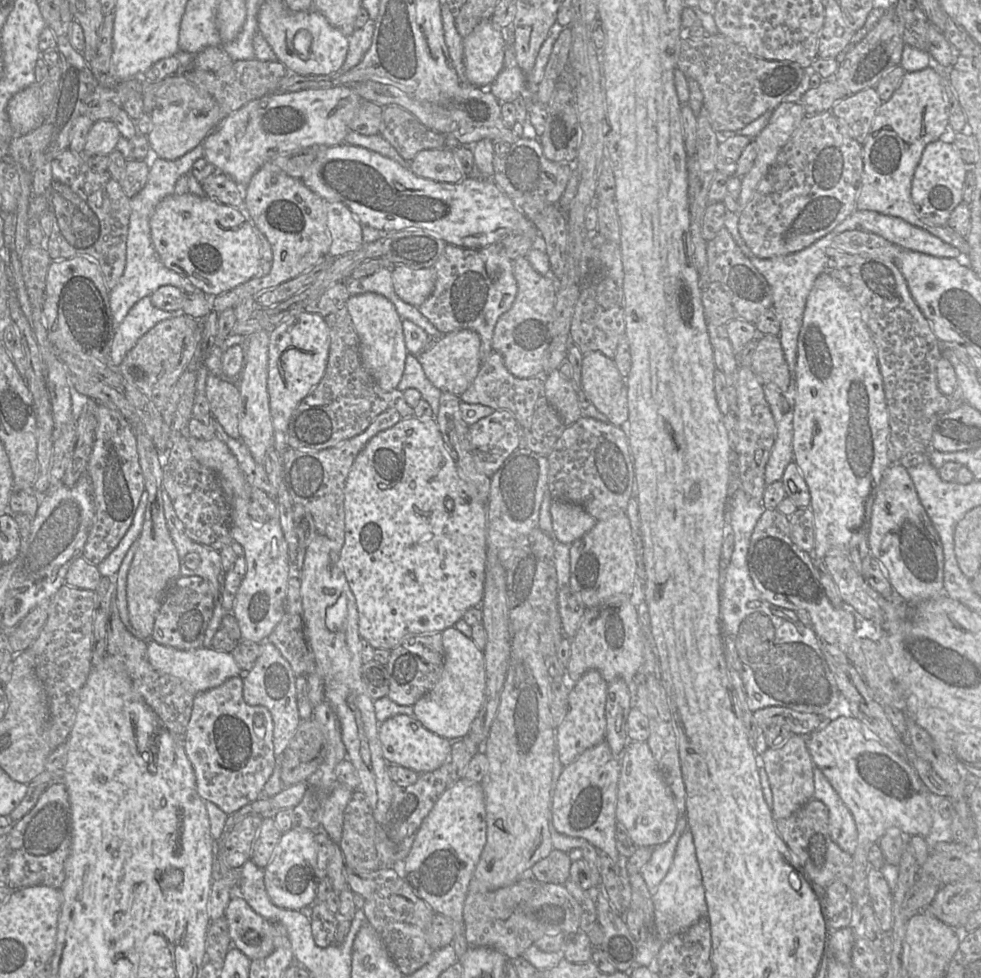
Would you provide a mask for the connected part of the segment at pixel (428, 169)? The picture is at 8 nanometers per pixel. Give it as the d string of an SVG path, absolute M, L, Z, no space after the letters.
M448 147L418 152L411 161L410 169L419 177L453 184L467 176L453 150Z

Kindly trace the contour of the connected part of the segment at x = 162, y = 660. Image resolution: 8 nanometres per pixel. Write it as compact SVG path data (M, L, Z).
M148 640L147 654L149 662L155 670L180 679L194 694L218 687L229 678L243 674L231 653L216 651L212 648L179 650Z

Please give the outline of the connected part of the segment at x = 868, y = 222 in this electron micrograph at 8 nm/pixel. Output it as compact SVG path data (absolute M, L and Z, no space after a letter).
M854 210L831 232L835 235L846 230L863 230L878 234L903 249L921 252L936 257L954 257L960 250L946 243L927 230L905 220L872 210Z

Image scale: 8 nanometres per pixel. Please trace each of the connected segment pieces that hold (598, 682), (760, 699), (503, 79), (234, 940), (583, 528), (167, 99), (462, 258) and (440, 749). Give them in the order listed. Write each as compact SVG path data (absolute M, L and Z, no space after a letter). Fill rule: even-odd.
M594 669L587 671L576 683L571 684L566 715L555 729L556 753L564 767L571 764L587 749L604 740L607 689L608 683Z
M738 488L728 499L728 508L724 514L725 526L730 527L734 535L734 550L722 586L720 604L721 631L727 665L734 668L742 680L750 712L782 706L798 712L827 716L841 700L842 694L822 653L820 639L811 626L805 626L799 620L794 611L777 607L764 600L749 575L747 552L750 539L764 511L762 503L750 498L742 488ZM749 602L753 602L755 607L750 608Z
M556 22L545 41L543 42L532 71L525 75L516 65L512 67L503 67L497 78L489 87L480 87L489 90L499 101L512 102L515 98L523 95L528 87L537 87L544 76L546 65L549 61L554 42L563 27Z
M238 893L231 897L224 917L232 946L251 960L271 954L274 949L273 924L256 913Z
M556 499L551 502L550 514L555 540L568 545L582 538L597 522L581 506Z
M182 74L169 76L158 82L162 84L155 96L151 113L152 129L148 134L150 147L160 158L176 160L196 146L225 119L219 104L205 91L198 89Z
M498 244L480 248L446 245L433 265L436 282L432 294L418 310L442 333L469 329L480 336L480 360L493 351L492 338L499 317L508 311L517 294L513 261Z
M398 714L380 723L379 740L384 759L415 771L416 773L432 772L443 765L450 757L451 742L426 729L414 716Z

